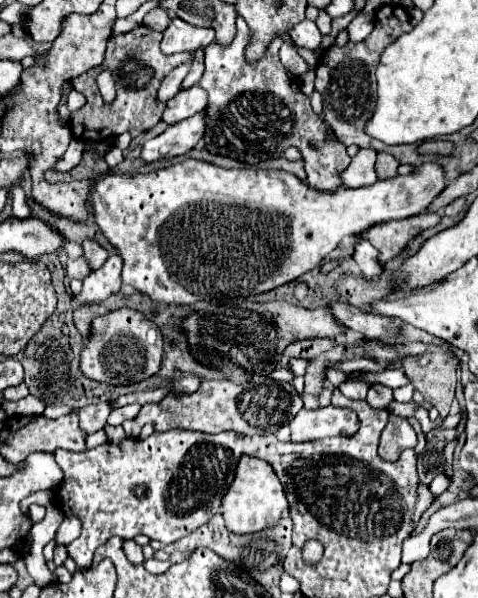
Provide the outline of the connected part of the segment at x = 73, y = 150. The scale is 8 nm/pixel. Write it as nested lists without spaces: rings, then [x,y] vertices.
[[[74,137],[74,139],[70,141],[70,147],[66,149],[62,161],[56,163],[56,169],[58,169],[58,171],[60,171],[60,169],[72,169],[74,165],[80,163],[82,153],[84,153],[84,141],[78,141],[78,139]]]

